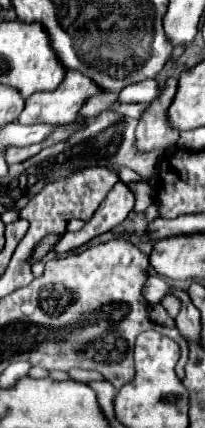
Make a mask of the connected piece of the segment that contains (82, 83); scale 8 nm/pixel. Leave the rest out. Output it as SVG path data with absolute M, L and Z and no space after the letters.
M69 70L65 80L61 82L61 86L57 90L37 92L37 94L27 98L27 104L25 104L25 110L19 116L19 122L21 124L39 124L39 122L45 122L45 124L69 124L69 122L75 122L77 116L79 116L79 110L83 108L83 104L91 96L101 94L101 92L103 90L91 78L87 78L85 74L81 74L77 70Z

